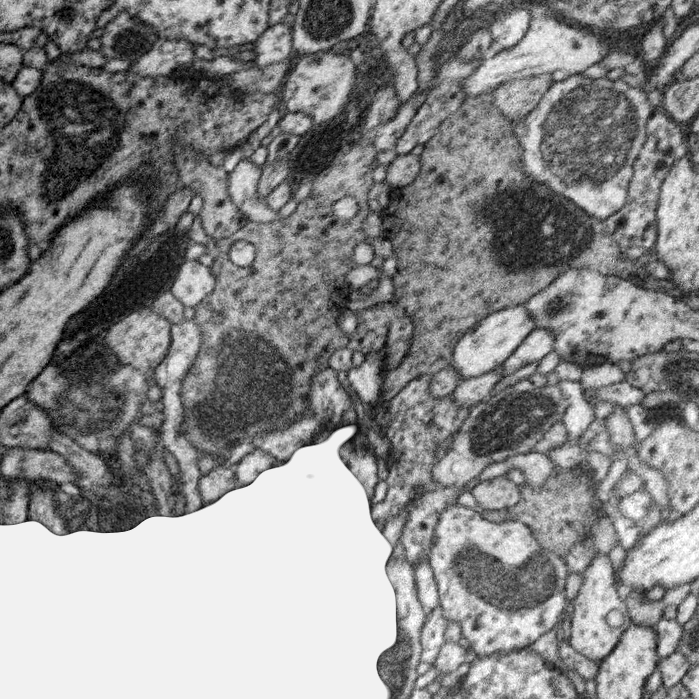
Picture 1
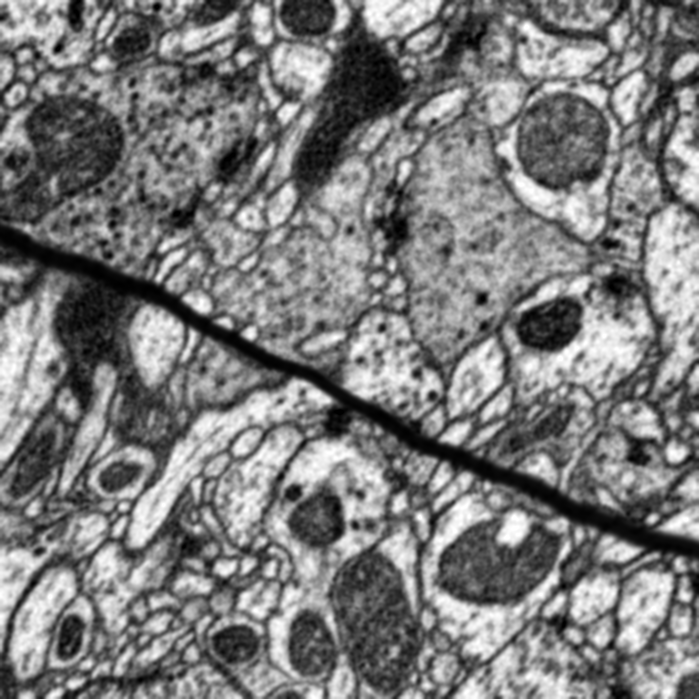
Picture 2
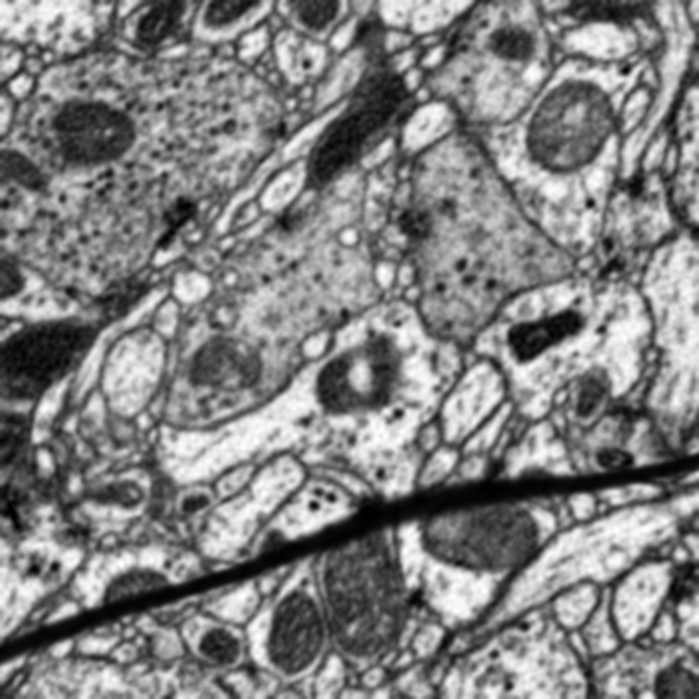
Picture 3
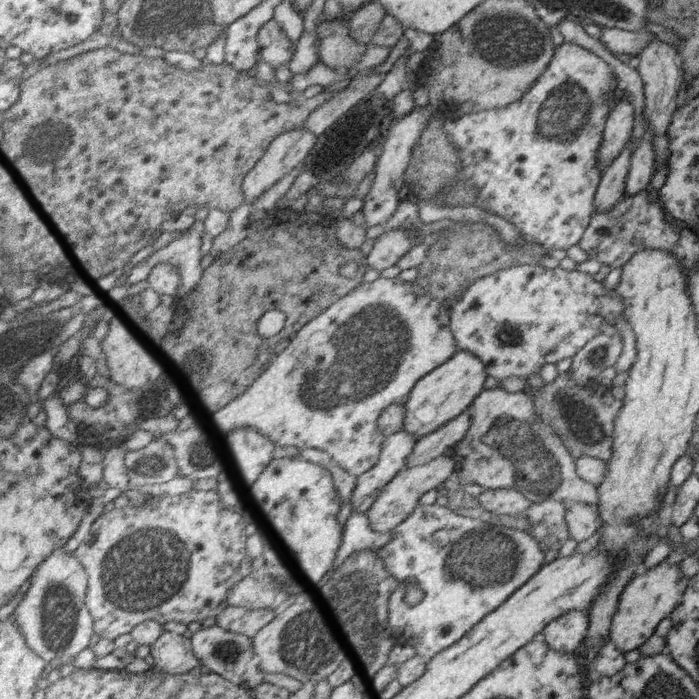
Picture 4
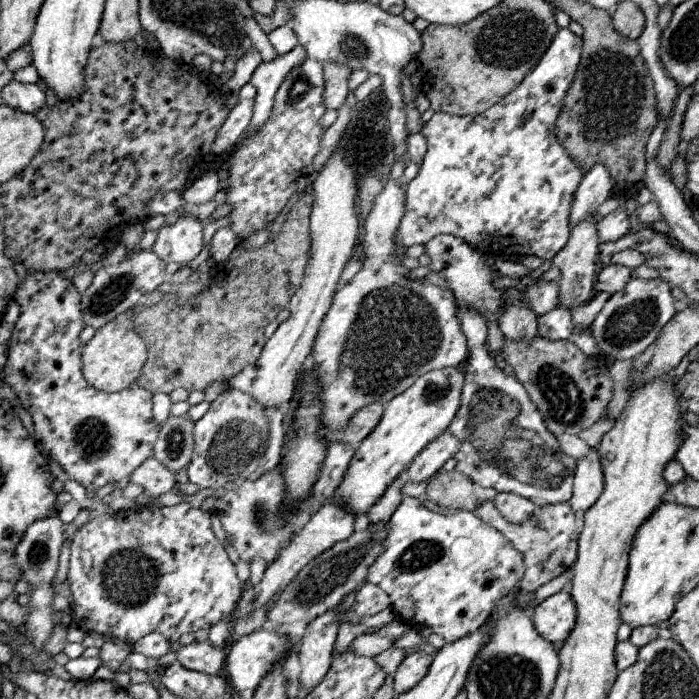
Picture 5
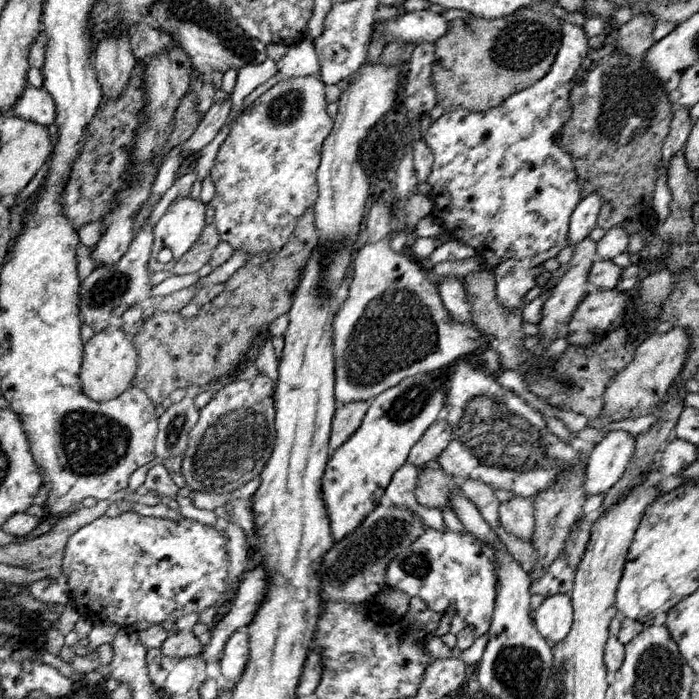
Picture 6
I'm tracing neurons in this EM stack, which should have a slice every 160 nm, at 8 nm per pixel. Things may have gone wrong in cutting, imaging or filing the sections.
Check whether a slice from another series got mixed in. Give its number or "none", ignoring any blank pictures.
none

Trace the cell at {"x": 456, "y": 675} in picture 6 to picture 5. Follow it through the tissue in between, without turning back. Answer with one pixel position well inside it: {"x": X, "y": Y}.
{"x": 410, "y": 671}

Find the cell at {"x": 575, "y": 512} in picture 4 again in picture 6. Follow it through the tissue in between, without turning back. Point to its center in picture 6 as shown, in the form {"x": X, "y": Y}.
{"x": 609, "y": 463}

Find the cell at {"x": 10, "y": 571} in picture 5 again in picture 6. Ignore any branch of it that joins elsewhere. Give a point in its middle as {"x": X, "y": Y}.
{"x": 45, "y": 552}

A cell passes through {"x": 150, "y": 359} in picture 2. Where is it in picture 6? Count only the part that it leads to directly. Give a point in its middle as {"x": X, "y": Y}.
{"x": 112, "y": 361}

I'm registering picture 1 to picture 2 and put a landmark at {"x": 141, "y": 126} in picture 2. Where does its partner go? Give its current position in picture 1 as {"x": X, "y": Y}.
{"x": 151, "y": 117}

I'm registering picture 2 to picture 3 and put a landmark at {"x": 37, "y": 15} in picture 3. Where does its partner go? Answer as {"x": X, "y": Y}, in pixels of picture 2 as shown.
{"x": 29, "y": 24}

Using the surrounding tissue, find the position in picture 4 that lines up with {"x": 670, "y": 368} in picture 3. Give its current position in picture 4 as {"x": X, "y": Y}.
{"x": 663, "y": 354}

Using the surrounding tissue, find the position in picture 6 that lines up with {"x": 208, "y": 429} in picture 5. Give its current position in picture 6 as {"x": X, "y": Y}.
{"x": 206, "y": 434}

